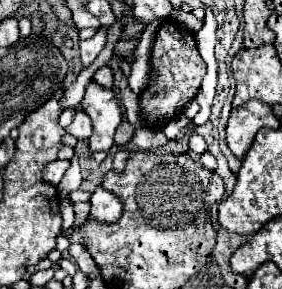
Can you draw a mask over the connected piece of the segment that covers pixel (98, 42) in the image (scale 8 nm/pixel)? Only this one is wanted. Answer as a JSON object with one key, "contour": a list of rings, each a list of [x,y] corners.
{"contour":[[[101,27],[91,39],[81,41],[81,67],[89,67],[95,61],[95,57],[105,47],[105,37],[107,37],[107,27]]]}

